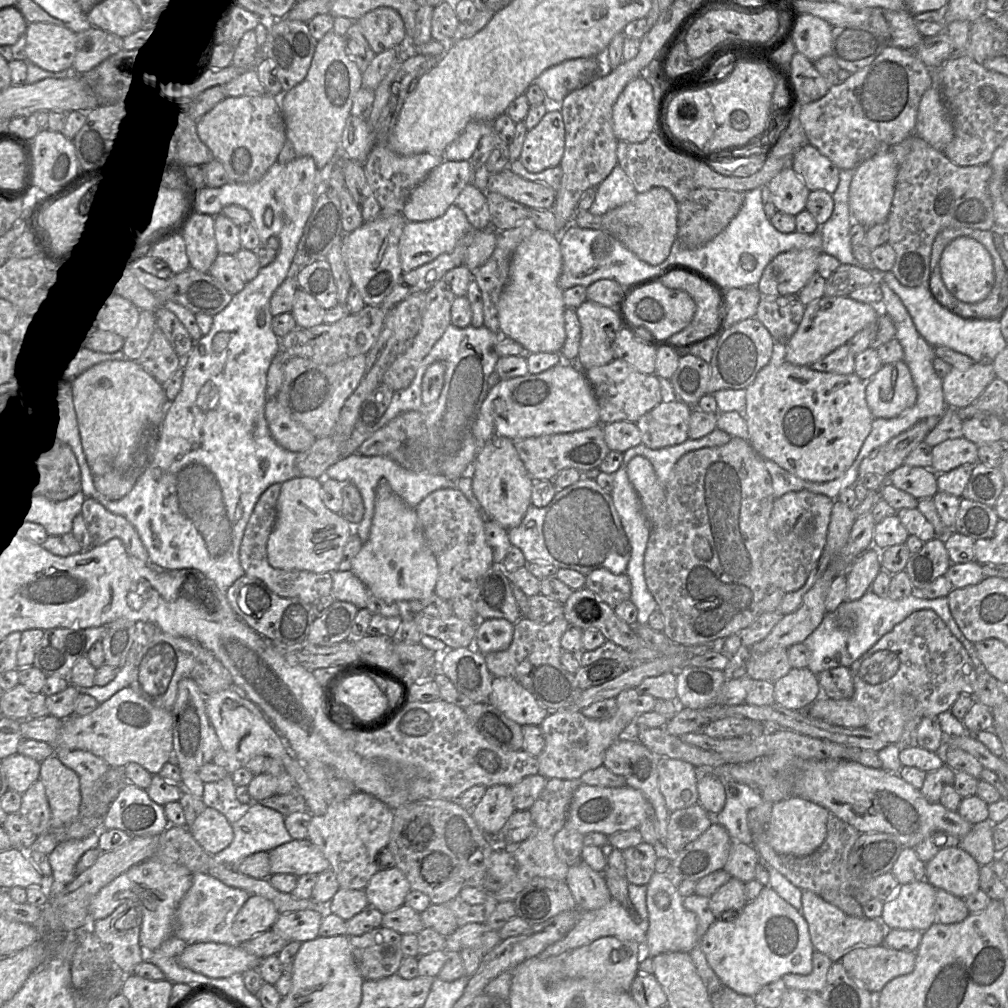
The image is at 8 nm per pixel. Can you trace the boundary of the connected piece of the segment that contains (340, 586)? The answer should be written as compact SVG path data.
M337 570L331 574L333 579L331 594L336 600L349 602L358 609L367 608L368 589L352 571Z

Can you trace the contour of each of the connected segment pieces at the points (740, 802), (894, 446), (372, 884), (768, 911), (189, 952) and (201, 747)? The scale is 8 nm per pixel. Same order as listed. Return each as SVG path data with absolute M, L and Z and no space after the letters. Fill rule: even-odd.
M723 782L726 801L721 812L713 816L713 823L723 826L732 842L752 844L752 836L747 824L748 812L759 806L763 799L751 787L737 782Z
M924 419L874 450L861 461L858 477L864 477L867 474L889 476L904 464L906 457L918 444L924 442L928 433L938 424L938 419Z
M397 867L380 870L368 882L365 893L370 905L381 913L392 912L405 904L410 883Z
M766 886L758 897L743 907L732 919L716 919L702 937L700 948L721 983L733 991L754 996L764 985L780 979L785 974L807 975L812 971L813 945L808 926L800 911L783 900Z
M217 942L188 944L178 956L178 964L212 978L226 978L257 968L261 959L249 954L241 945Z
M184 678L178 683L178 694L172 709L173 717L173 760L181 771L180 785L184 791L201 798L204 793L204 782L198 771L206 763L212 762L220 749L219 738L206 712L206 696L197 683L191 678Z

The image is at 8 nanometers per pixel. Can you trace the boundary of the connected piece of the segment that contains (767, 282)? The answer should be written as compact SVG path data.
M805 249L778 254L765 267L757 289L762 296L798 294L817 272L820 253Z

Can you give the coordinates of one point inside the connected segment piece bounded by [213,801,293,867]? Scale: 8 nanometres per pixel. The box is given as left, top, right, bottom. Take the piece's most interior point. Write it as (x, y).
(261, 829)

